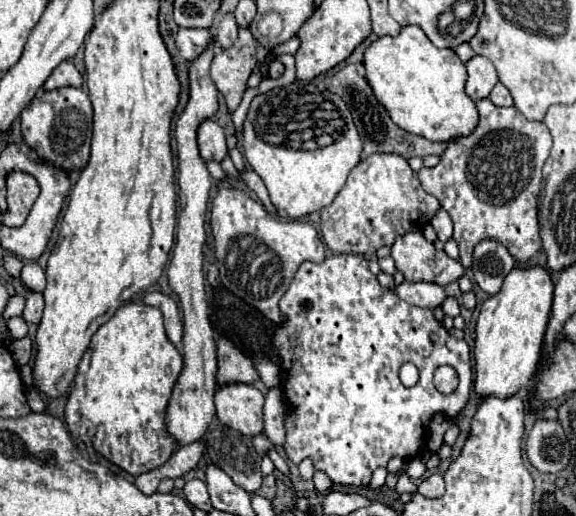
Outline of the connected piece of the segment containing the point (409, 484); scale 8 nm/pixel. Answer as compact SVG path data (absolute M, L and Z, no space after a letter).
M403 474L399 478L395 490L397 490L397 494L413 494L413 492L417 492L417 486L415 486L415 482L407 474Z

